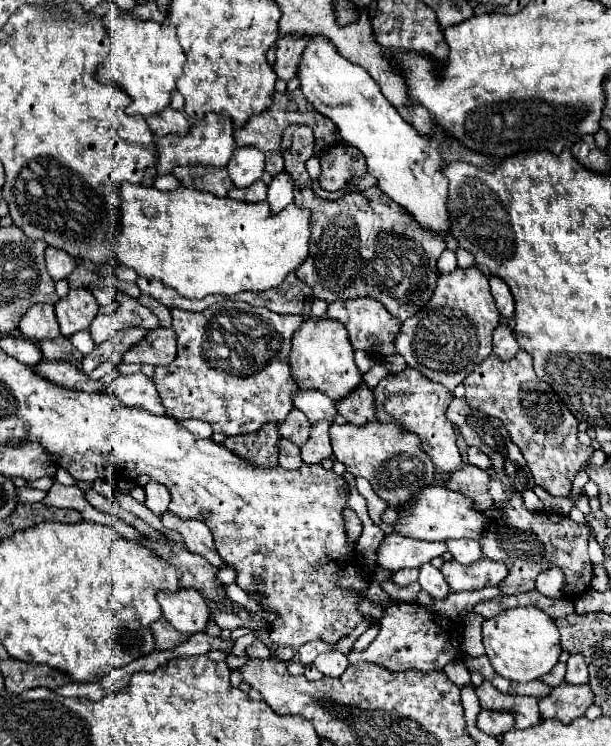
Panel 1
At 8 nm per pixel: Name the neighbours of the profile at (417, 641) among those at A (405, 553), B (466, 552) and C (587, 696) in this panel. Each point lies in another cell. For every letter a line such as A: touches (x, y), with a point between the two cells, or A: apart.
A: apart
B: apart
C: touches (547, 694)

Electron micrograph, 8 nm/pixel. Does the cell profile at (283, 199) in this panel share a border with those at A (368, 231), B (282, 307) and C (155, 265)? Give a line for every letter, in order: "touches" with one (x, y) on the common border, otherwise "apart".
A: touches (292, 182)
B: apart
C: touches (278, 211)

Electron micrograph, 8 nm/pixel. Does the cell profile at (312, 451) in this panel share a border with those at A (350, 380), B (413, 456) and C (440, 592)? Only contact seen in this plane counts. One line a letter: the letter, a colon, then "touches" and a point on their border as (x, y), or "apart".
A: apart
B: touches (330, 440)
C: apart

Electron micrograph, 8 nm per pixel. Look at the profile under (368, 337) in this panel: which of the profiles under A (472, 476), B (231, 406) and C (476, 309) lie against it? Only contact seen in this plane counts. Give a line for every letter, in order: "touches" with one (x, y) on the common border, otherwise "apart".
A: apart
B: apart
C: touches (395, 336)

